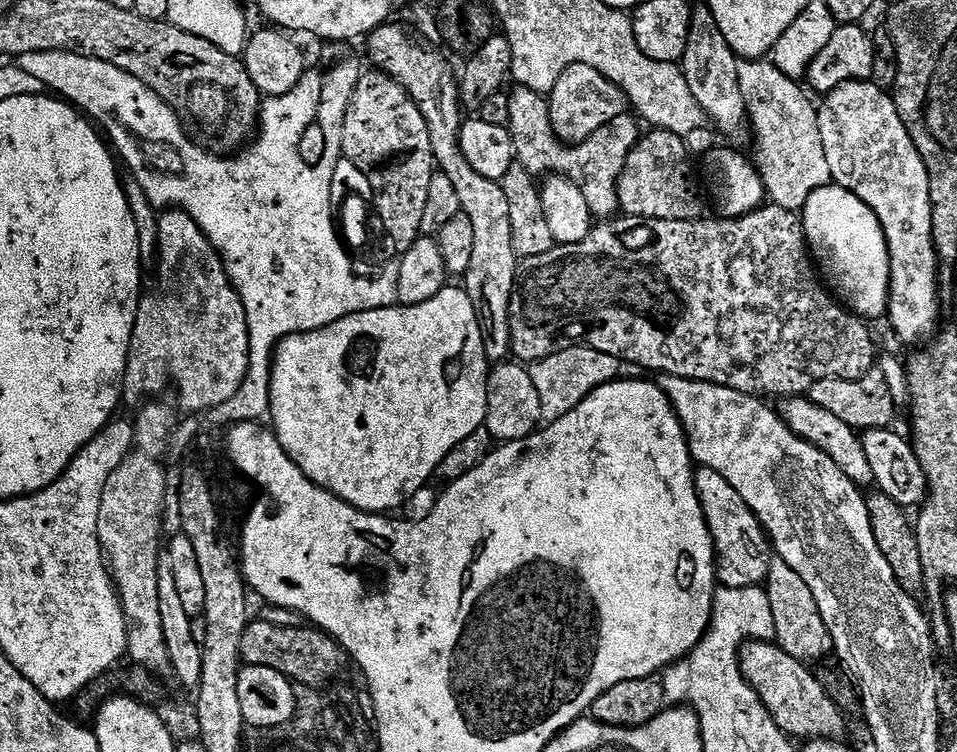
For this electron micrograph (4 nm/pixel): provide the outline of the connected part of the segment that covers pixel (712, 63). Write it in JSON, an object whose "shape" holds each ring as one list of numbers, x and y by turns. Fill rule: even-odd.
{"shape":[[706,6,692,8,692,25,686,42,682,71,690,86,690,94,704,111,705,117,720,132,732,136,735,132,745,131,746,113,740,89,740,65,732,48,722,38,722,30,714,22,714,14]]}

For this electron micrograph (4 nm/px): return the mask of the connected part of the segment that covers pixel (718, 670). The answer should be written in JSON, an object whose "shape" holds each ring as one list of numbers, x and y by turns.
{"shape":[[760,586,739,587,717,587,716,599,712,601,712,623,707,637,701,640,700,645,693,652,688,653,683,662,669,667,663,673,664,692,670,692,670,688,684,688,686,686,686,676,702,676,702,672,712,672,714,676,736,676,740,672,740,648,743,647,745,641,751,641,753,638,757,641,771,641,775,637,774,614,770,610,767,591]]}

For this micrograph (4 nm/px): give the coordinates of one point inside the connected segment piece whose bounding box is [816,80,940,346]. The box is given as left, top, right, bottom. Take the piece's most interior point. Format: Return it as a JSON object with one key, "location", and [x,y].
{"location":[865,139]}

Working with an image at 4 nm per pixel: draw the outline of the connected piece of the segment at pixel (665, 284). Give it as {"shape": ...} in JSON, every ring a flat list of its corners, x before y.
{"shape":[[761,206,754,212,747,212,745,216,715,218,716,220,643,220,637,216,612,218,597,223,582,242,554,246,546,254,523,261,522,267,532,268,536,280,568,280,568,288,576,288,576,294,584,294,584,308,588,310,588,320,592,318,592,328,584,332,583,347,619,357,624,362,629,360,632,364,640,363,644,368,657,368,657,373,665,376,701,380,724,388,724,348,728,348,728,352,732,352,732,364,736,364,740,372,748,372,748,368,776,368,776,364,788,364,788,368,808,368,808,372,816,372,816,376,821,376,822,379,855,381,864,377,873,370,878,356,872,345,872,336,868,333,869,325,859,316,850,313,826,291,809,253,801,217,796,212,794,214,780,208,784,206,768,207]]}

